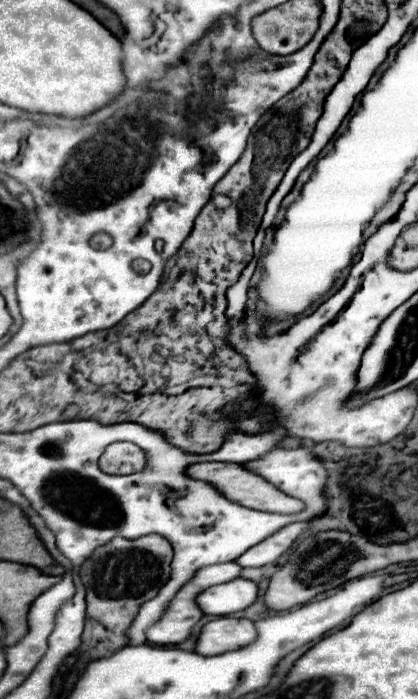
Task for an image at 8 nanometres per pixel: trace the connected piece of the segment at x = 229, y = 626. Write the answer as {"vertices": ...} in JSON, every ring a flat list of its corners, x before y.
{"vertices":[[218,618,202,628,196,642,196,652,204,656,224,654,228,650,244,648,256,640,256,626,246,618]]}

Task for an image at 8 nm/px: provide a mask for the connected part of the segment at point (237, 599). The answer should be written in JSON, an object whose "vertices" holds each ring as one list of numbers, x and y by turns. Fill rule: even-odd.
{"vertices":[[236,578,228,584,208,588,198,596,198,604,206,614,228,616,252,606,258,598,258,584,246,578]]}

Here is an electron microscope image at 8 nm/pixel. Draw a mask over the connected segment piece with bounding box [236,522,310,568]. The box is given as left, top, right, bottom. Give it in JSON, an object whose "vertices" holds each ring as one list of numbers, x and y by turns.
{"vertices":[[296,522,284,526,280,532,272,534,270,538,262,540,262,544,252,546,248,552,244,552,236,562,242,568,260,568,266,564,276,564,282,554,286,554,292,544,310,528,310,522]]}

